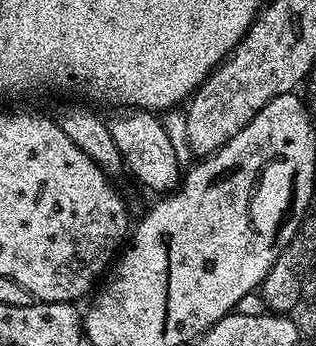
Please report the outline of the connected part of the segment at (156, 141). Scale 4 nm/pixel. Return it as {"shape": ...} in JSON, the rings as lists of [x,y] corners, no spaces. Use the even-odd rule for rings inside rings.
{"shape":[[[131,109],[121,114],[123,115],[111,119],[109,124],[126,170],[129,169],[143,186],[157,191],[156,193],[176,190],[183,177],[183,167],[162,120],[150,111]]]}

